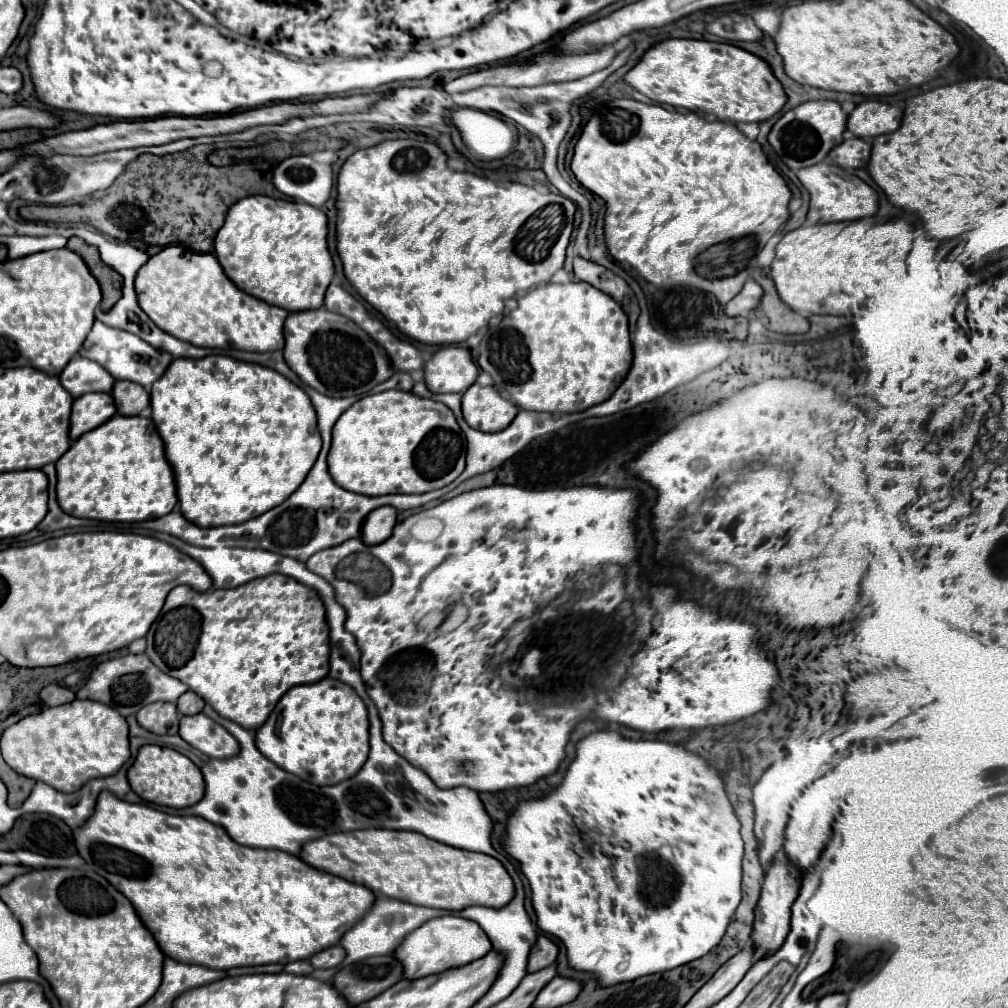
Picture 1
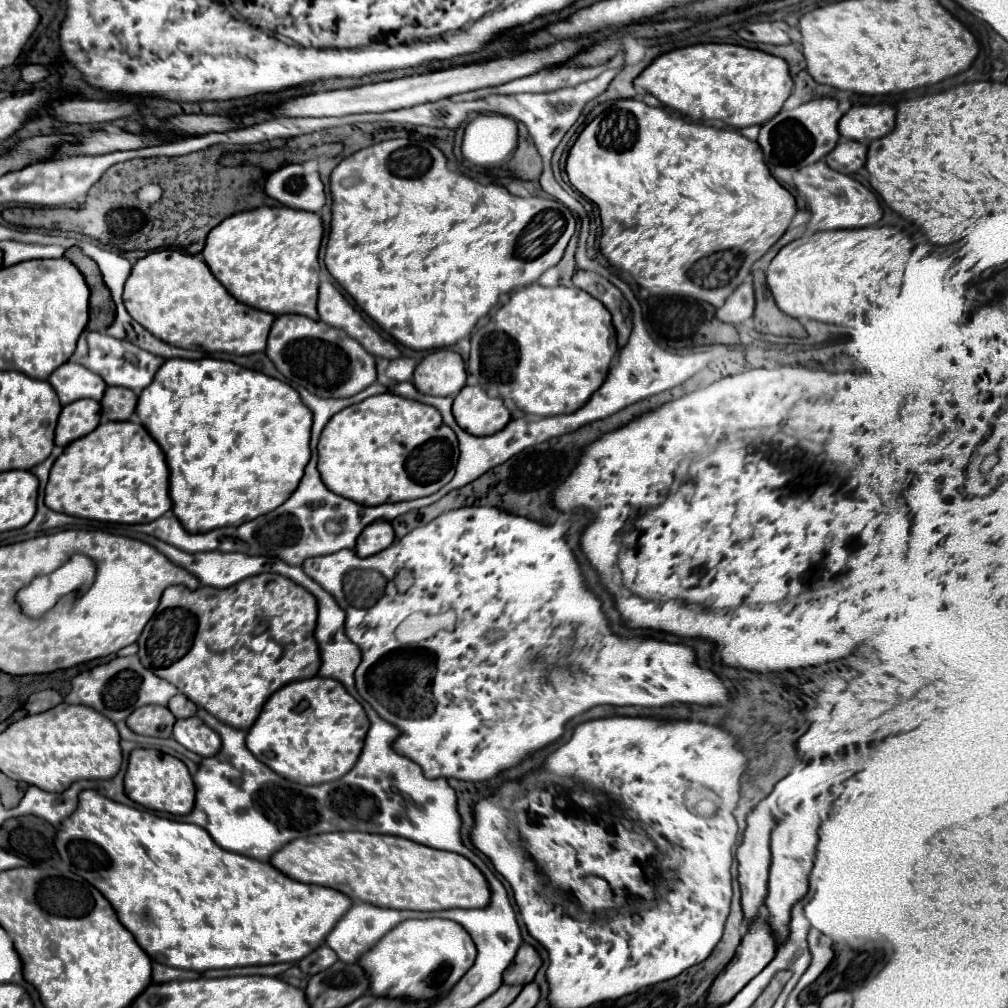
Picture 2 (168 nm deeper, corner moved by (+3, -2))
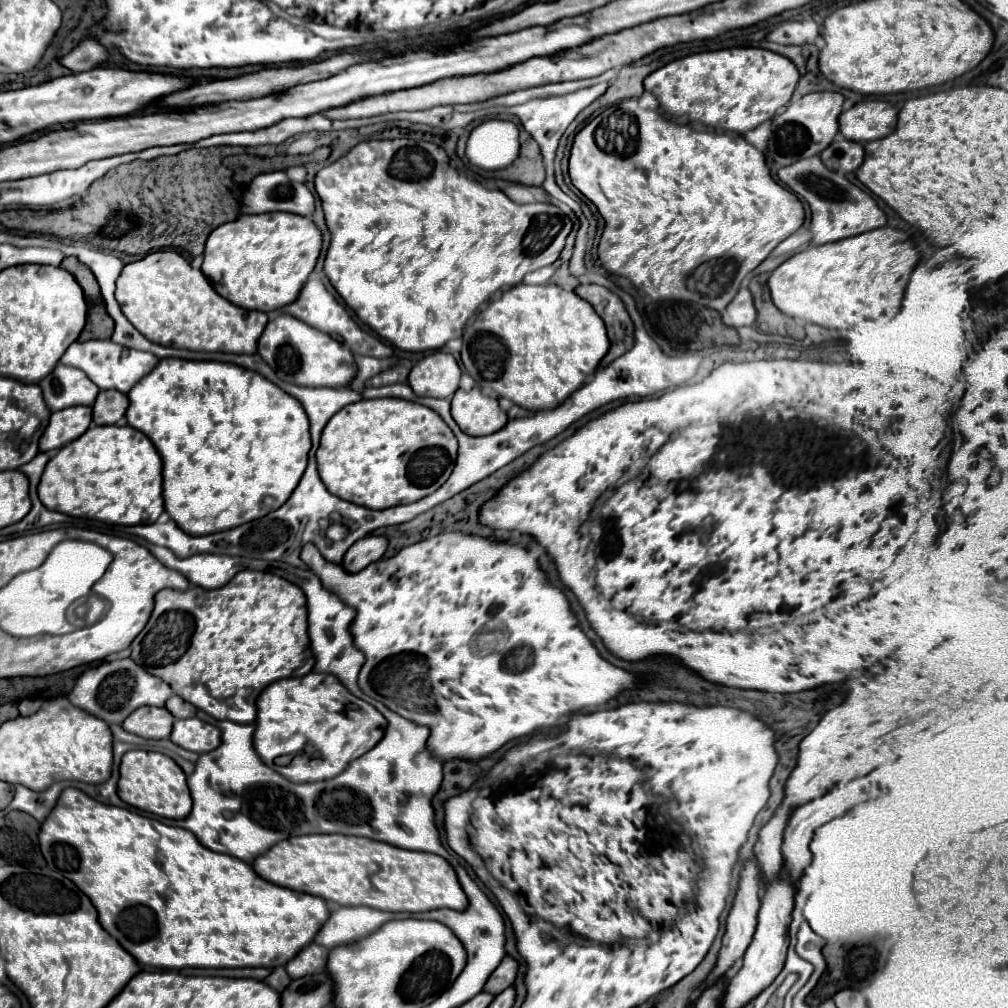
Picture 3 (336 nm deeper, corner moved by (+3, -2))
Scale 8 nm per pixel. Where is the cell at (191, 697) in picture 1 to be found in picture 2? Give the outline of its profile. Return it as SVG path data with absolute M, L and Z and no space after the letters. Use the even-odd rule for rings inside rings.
M177 694L173 696L173 700L169 700L169 706L167 706L175 718L189 718L197 712L197 706L183 694Z

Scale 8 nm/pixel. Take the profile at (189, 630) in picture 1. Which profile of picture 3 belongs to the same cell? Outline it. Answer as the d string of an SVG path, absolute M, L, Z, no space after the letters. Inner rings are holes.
M241 570L231 582L217 590L189 588L185 592L165 588L155 596L155 610L145 630L133 640L131 658L149 674L165 680L175 694L217 720L253 724L257 718L257 696L273 682L305 676L315 658L307 636L307 600L299 586L269 572Z

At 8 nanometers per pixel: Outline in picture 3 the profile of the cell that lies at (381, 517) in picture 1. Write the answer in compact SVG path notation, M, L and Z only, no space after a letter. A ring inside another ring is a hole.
M365 536L347 550L343 566L347 572L359 572L371 562L377 562L385 554L385 550L387 550L387 540L383 536Z

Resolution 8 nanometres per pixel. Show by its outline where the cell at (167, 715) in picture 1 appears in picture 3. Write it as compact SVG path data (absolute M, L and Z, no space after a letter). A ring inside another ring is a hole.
M137 708L137 712L125 718L123 728L143 738L169 738L173 722L175 718L167 708Z

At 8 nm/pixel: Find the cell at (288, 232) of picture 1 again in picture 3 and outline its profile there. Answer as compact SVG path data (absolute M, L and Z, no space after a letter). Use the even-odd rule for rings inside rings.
M285 212L243 214L233 222L221 224L209 234L205 242L205 258L201 270L207 276L207 280L213 284L217 294L227 298L229 302L245 310L273 312L297 300L297 296L301 294L301 286L305 286L309 274L315 268L319 252L321 252L321 230L315 226L311 218L285 214Z

